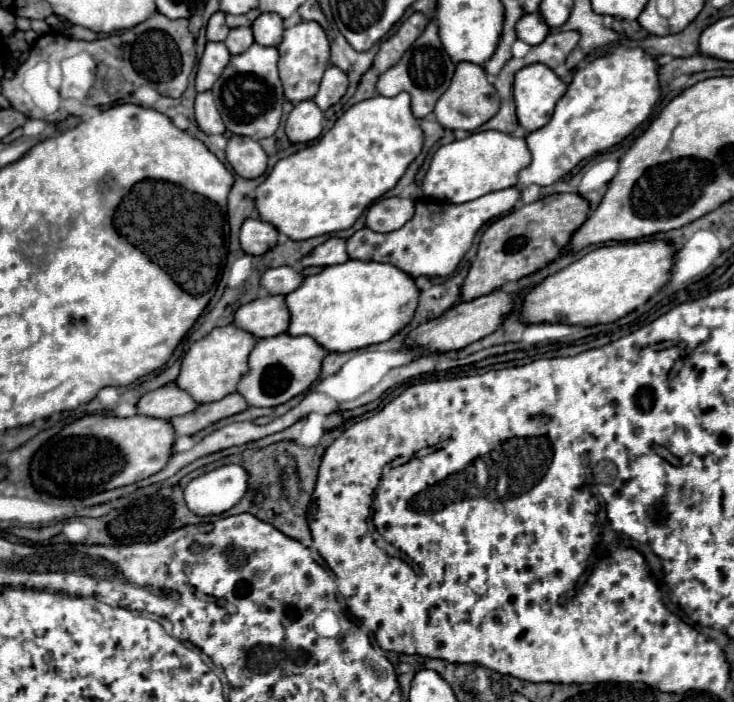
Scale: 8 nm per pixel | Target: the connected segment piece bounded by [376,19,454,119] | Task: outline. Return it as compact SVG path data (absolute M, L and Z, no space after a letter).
M432 19L428 23L428 27L424 29L424 33L402 55L402 59L394 67L390 67L388 71L384 71L378 77L376 91L380 95L384 95L384 97L394 97L394 95L398 95L402 91L410 93L410 97L412 97L412 113L414 113L416 119L422 119L428 113L432 113L436 101L448 89L448 83L452 81L452 75L454 75L454 63L448 57L448 53L444 51L442 43L440 43L440 37L438 37L438 25Z

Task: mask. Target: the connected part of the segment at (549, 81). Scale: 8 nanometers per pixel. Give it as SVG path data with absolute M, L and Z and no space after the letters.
M544 63L522 67L514 79L514 101L518 123L528 131L544 127L554 111L558 99L568 85Z

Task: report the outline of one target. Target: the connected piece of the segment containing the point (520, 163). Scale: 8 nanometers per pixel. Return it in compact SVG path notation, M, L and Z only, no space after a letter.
M480 131L462 141L442 145L434 153L422 181L422 193L426 199L440 203L466 203L486 193L512 187L516 183L516 171L526 167L530 159L530 151L522 137L500 131Z

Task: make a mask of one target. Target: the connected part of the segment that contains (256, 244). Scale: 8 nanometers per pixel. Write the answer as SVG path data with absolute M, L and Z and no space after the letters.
M246 219L240 231L240 245L248 255L262 255L278 243L278 231L260 219Z

